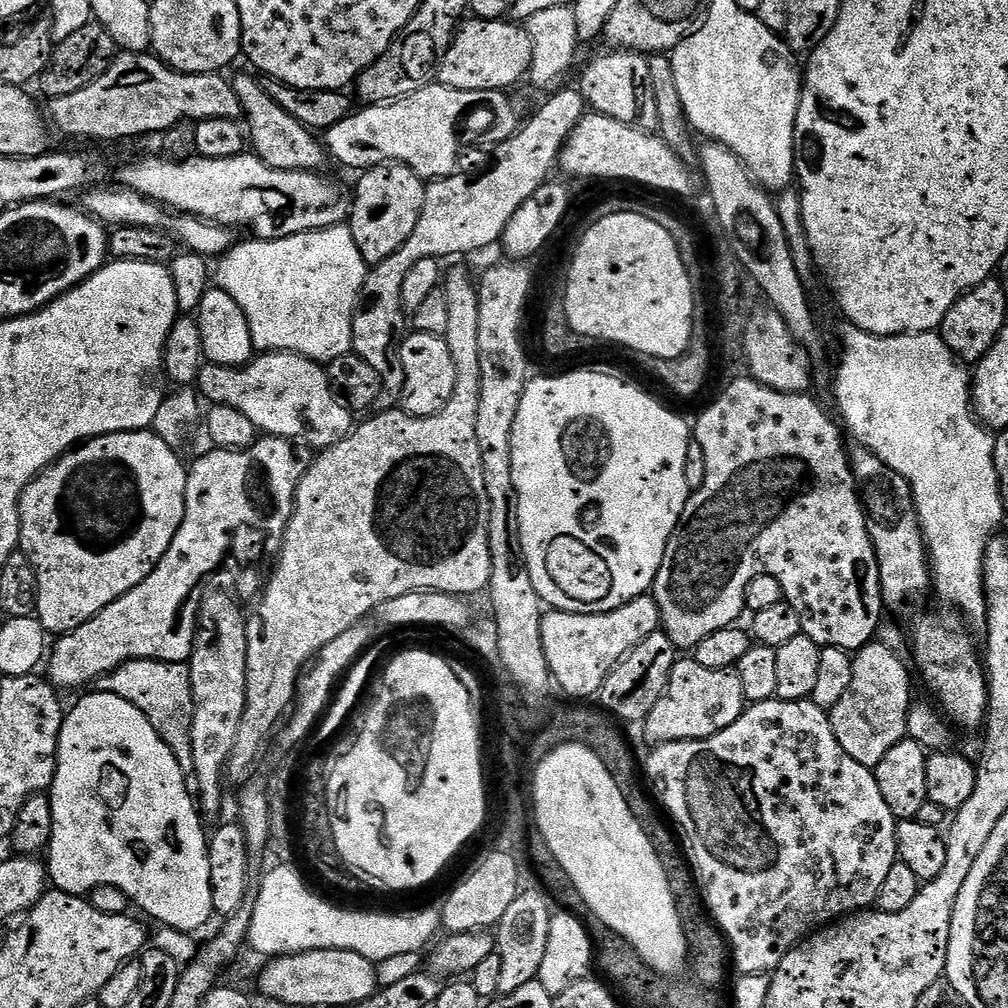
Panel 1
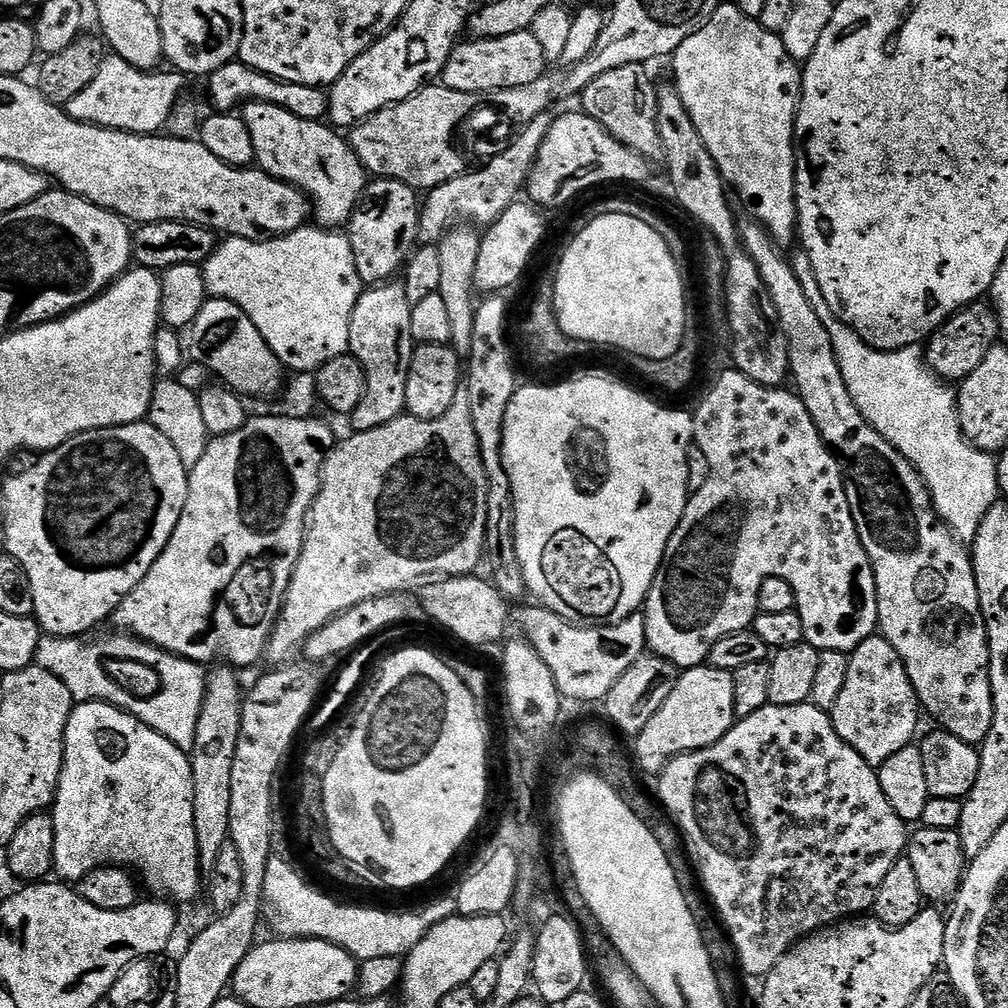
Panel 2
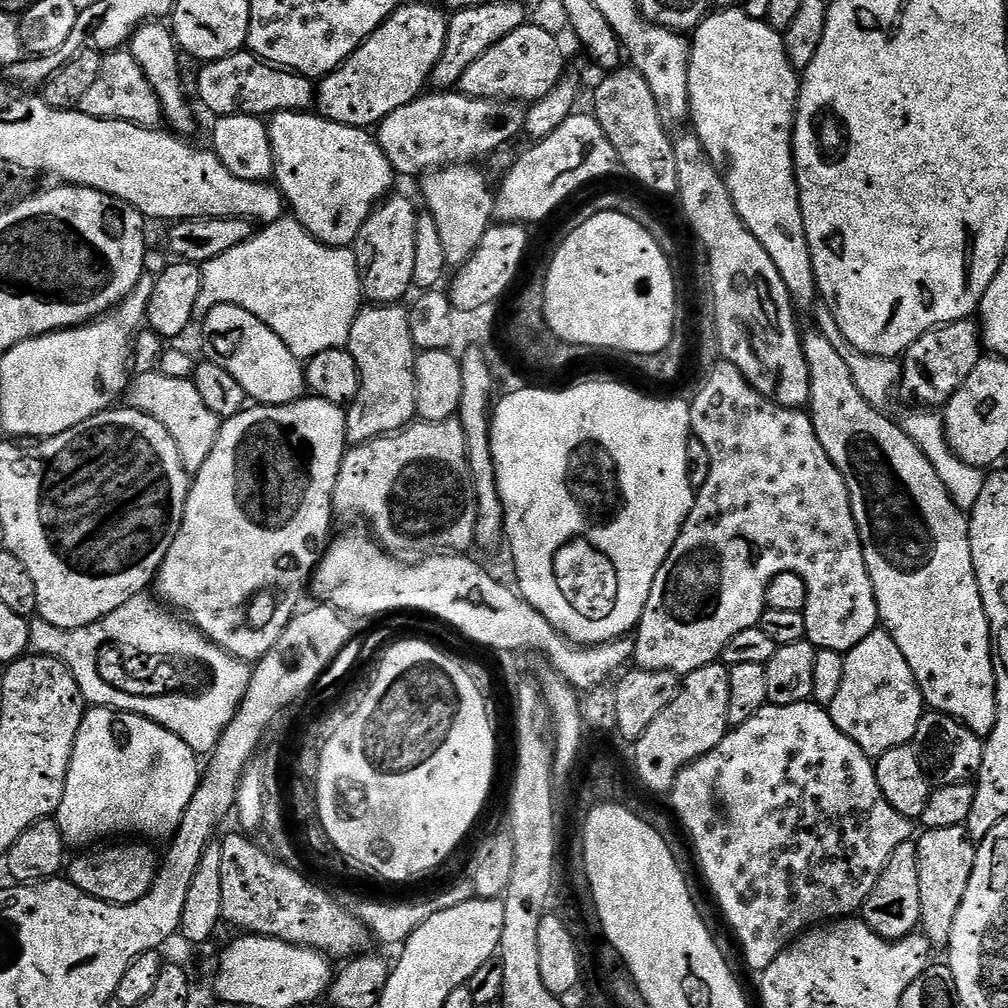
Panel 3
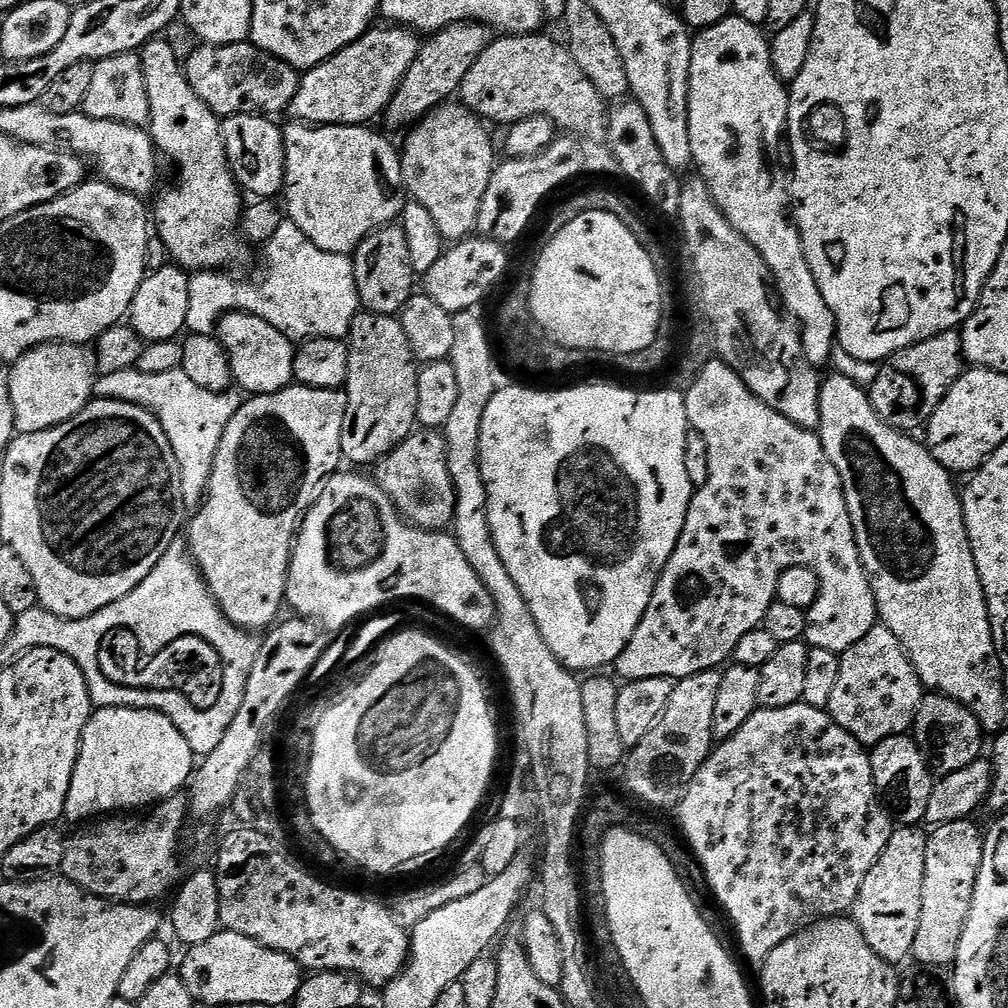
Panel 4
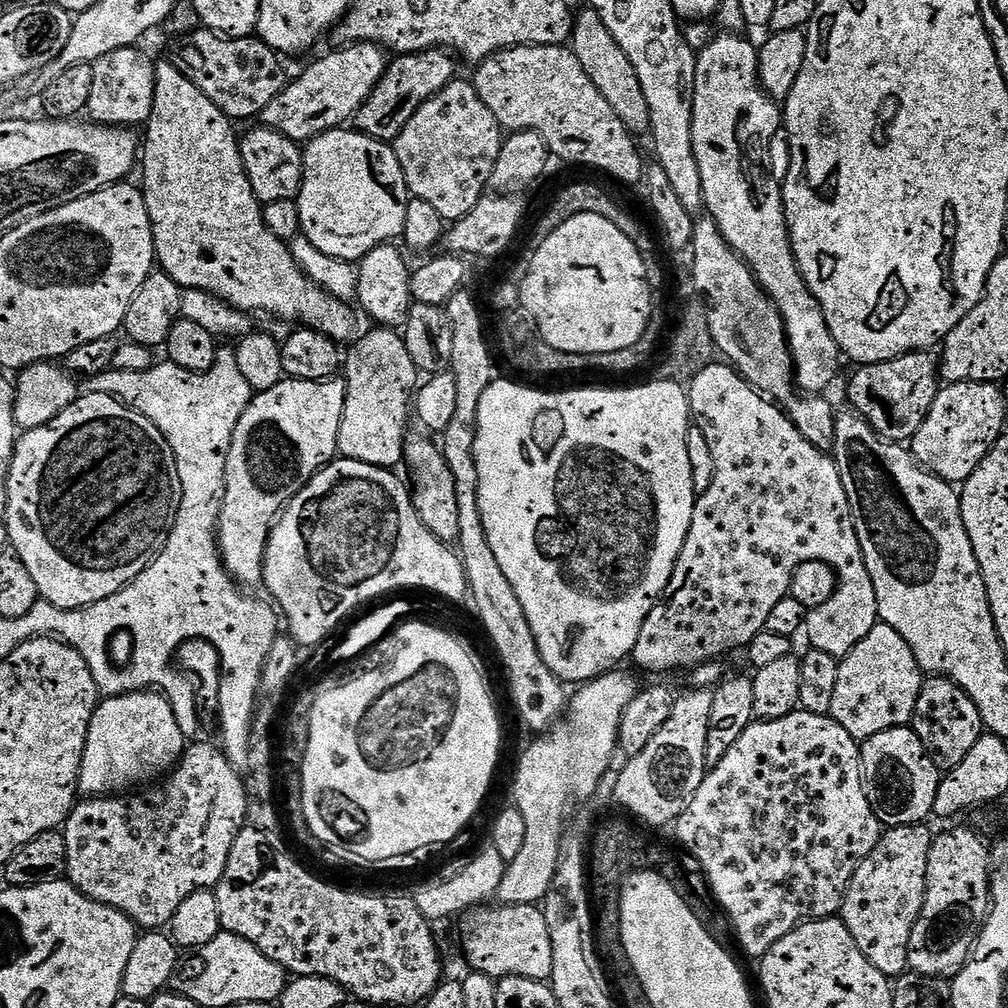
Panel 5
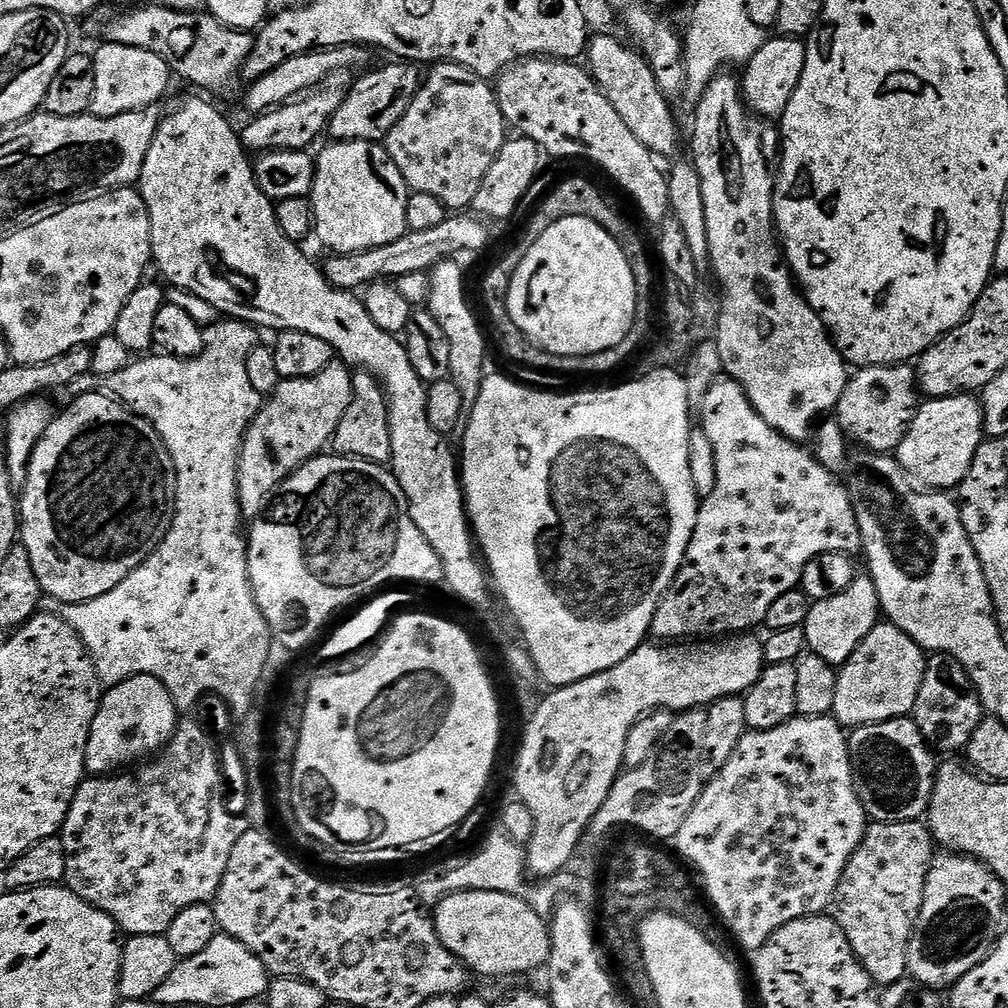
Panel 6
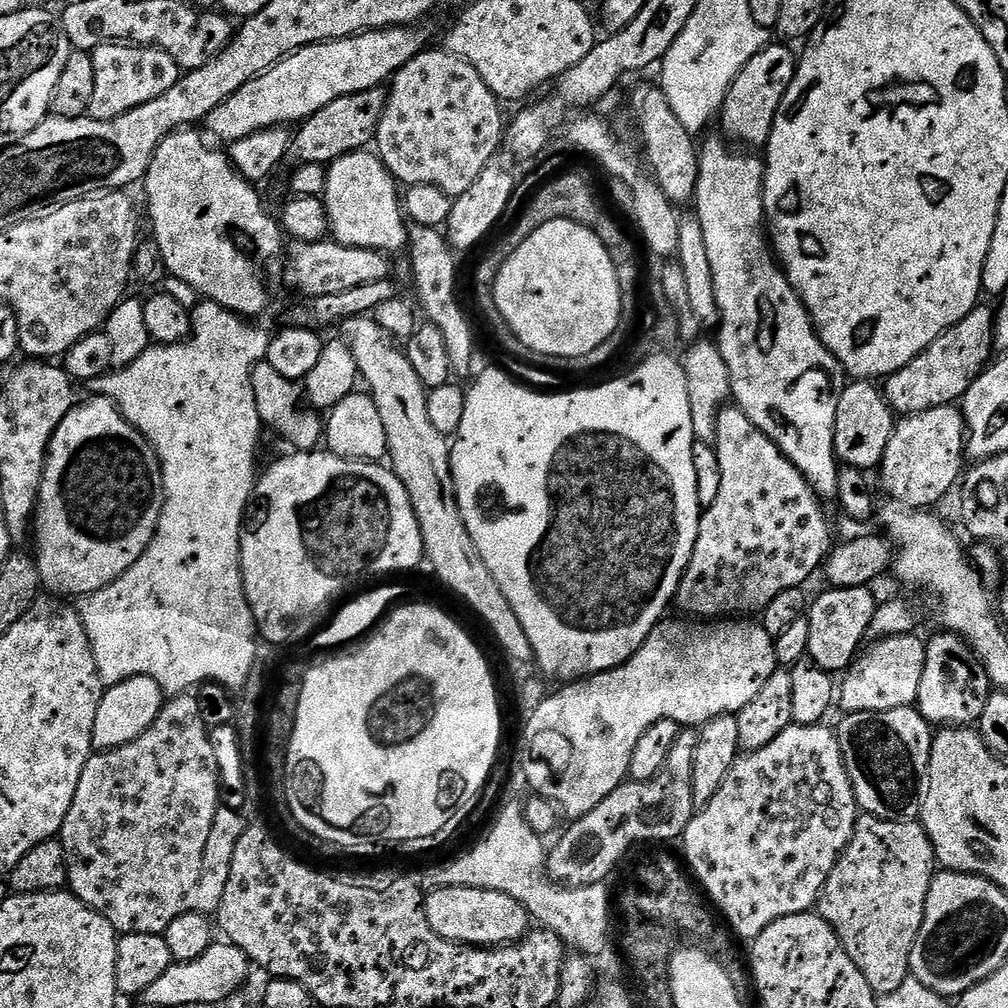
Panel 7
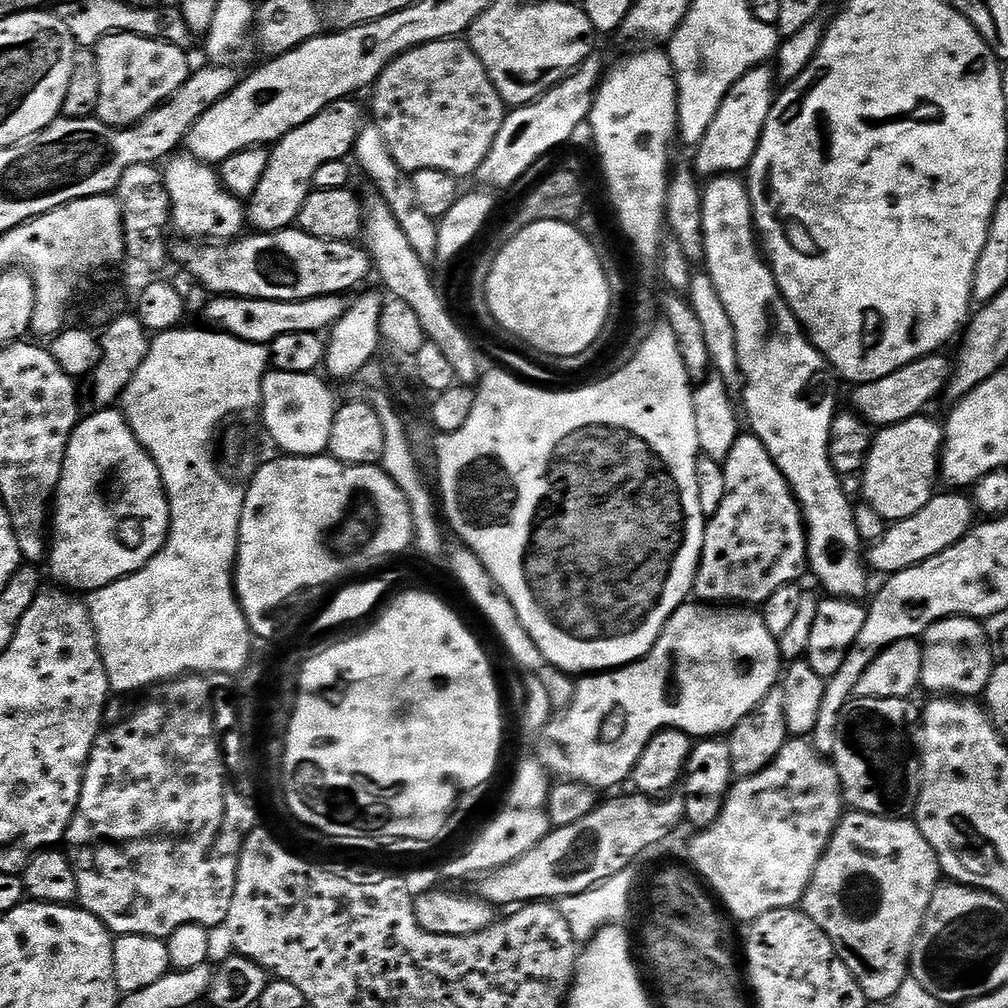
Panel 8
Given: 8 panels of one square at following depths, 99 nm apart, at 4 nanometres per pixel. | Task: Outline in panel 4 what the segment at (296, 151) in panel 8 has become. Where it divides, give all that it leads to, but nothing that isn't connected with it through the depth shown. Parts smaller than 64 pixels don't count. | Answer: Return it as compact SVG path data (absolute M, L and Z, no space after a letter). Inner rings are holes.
M451 24L440 32L429 35L420 45L420 57L410 66L406 78L398 86L394 98L384 111L382 123L388 128L411 129L429 112L449 103L459 93L462 78L470 66L482 58L482 50L490 43L490 30L484 24Z

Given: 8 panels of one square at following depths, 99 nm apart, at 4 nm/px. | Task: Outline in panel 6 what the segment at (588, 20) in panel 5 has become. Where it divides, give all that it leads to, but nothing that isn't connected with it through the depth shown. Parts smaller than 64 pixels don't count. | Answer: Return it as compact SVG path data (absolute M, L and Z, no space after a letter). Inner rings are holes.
M593 35L586 49L586 67L592 73L596 87L610 102L610 106L618 110L618 115L622 117L622 122L626 122L626 127L634 133L634 138L638 138L638 142L642 142L642 146L646 146L646 150L650 150L657 158L672 156L676 152L676 128L672 125L672 108L668 105L669 97L658 86L658 78L654 78L654 70L648 65L648 61L635 47L625 44L620 40L615 40L612 36Z

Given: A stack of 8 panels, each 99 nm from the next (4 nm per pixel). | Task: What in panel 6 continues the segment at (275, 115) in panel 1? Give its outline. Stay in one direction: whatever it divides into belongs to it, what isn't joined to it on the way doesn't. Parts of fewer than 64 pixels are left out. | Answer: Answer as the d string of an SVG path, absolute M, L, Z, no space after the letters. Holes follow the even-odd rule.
M342 140L339 142L329 143L329 148L324 148L315 157L316 162L316 177L314 178L314 186L310 203L312 205L312 218L314 221L314 236L317 236L322 243L329 249L332 254L347 254L349 252L365 252L371 248L378 246L386 246L390 242L394 242L398 238L402 238L404 233L408 231L408 223L406 222L406 202L410 195L408 184L402 178L402 170L398 170L398 166L394 166L394 162L390 158L387 148L383 143L373 142L371 140Z

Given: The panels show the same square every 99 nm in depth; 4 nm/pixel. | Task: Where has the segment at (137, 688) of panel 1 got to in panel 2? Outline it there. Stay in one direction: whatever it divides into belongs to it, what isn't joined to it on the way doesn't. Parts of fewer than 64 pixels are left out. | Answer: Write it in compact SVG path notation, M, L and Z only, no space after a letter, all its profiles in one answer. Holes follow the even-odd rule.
M131 634L116 635L120 636L104 636L101 640L88 640L92 638L79 636L41 635L34 661L35 667L50 670L50 674L62 678L73 701L101 700L104 704L123 708L130 715L142 720L146 726L162 734L162 738L170 738L174 746L190 750L194 746L204 694L208 690L205 665L176 656L165 648L156 648L147 640L141 640ZM116 664L141 664L144 668L153 668L160 679L160 689L153 696L135 696L130 689L123 688L115 680Z

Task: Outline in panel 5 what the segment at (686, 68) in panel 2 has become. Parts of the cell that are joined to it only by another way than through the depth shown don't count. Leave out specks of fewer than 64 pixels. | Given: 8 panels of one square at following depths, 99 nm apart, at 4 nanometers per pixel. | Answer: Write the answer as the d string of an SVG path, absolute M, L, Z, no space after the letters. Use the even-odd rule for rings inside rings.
M720 36L717 40L712 40L704 49L699 49L696 57L696 77L694 78L694 102L692 103L692 129L694 130L694 158L698 158L698 170L702 174L702 190L704 191L704 206L707 215L718 226L722 238L742 257L749 268L756 275L756 280L760 288L771 296L772 301L776 303L780 310L780 317L784 320L784 331L788 334L788 348L792 351L792 363L794 365L794 380L797 385L800 384L805 393L820 394L832 384L832 379L836 376L836 371L840 368L842 353L840 347L836 345L834 334L830 334L830 326L822 314L820 304L812 296L812 291L808 288L808 283L804 281L804 275L796 265L796 255L792 249L792 239L788 233L788 219L784 213L784 193L782 191L781 181L778 176L772 173L772 139L782 132L782 108L777 101L765 92L764 87L760 85L760 53L757 45L751 44L748 40L743 40L740 36Z

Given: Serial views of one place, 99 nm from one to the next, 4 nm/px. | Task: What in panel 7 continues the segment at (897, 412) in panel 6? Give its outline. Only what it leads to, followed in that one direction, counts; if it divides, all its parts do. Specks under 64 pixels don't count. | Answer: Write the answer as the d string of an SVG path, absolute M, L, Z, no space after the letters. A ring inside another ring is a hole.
M857 380L849 383L838 398L838 414L834 418L834 446L836 458L841 465L849 464L860 472L879 469L882 458L886 454L886 445L890 443L890 434L896 428L897 417L892 407L884 399L884 393L875 383L866 380Z

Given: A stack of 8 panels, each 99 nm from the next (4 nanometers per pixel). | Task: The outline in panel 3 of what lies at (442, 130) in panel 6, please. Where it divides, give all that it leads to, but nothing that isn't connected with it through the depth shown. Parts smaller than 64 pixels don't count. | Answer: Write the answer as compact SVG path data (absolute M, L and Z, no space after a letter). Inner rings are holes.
M471 163L448 164L447 167L437 168L429 171L419 181L420 192L424 195L423 207L432 215L435 224L438 226L438 235L442 241L442 247L446 253L446 262L450 266L459 266L470 259L478 250L482 238L488 229L494 224L494 192L488 189L488 180L474 168Z

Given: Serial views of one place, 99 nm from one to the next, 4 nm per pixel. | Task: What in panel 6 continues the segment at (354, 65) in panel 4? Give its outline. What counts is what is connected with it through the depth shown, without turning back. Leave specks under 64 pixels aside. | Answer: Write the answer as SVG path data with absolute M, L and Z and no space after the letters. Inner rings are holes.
M321 87L287 104L281 104L278 108L270 108L267 112L253 115L252 121L245 128L239 129L240 141L244 149L252 154L281 150L303 152L311 149L313 147L311 144L320 135L322 137L325 135L330 118L338 110L338 106L344 101L346 95L345 89L328 87Z

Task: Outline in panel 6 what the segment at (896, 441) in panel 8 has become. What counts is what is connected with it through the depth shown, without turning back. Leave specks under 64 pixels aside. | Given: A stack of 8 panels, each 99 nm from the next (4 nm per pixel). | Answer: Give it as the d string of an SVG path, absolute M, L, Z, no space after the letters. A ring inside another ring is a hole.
M961 394L938 398L937 400L928 398L917 407L916 417L912 419L912 424L902 438L902 442L896 447L894 455L898 463L900 463L901 469L913 481L921 480L924 483L921 485L927 486L932 490L956 490L959 489L964 479L968 477L970 466L974 462L974 458L985 439L984 409L981 401L975 395Z

